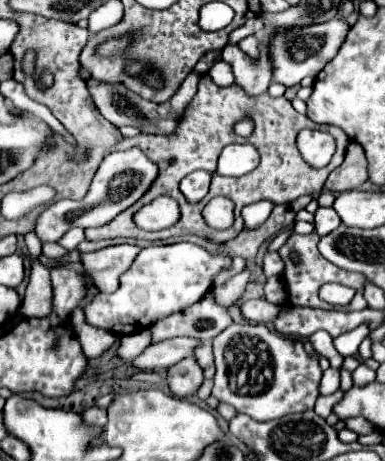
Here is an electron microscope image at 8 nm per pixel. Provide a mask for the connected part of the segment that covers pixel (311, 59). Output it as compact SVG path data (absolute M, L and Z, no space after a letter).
M331 19L329 23L297 27L273 35L273 39L269 39L269 59L273 59L273 81L285 87L293 87L299 85L305 77L315 77L337 55L347 31L349 25L343 19Z

